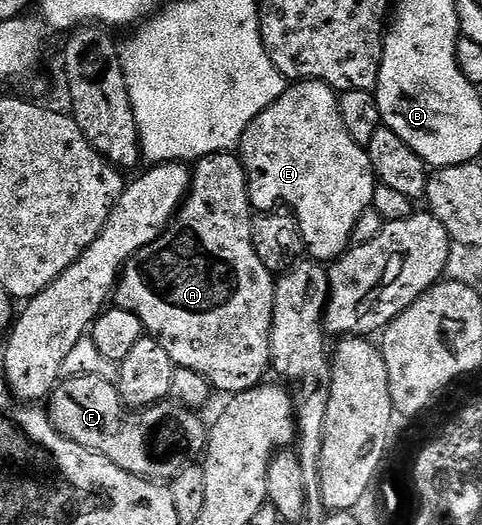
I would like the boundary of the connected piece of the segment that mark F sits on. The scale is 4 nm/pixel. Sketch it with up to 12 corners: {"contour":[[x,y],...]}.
{"contour":[[100,375],[63,378],[50,423],[151,481],[205,452],[208,427],[177,401],[131,409]]}

